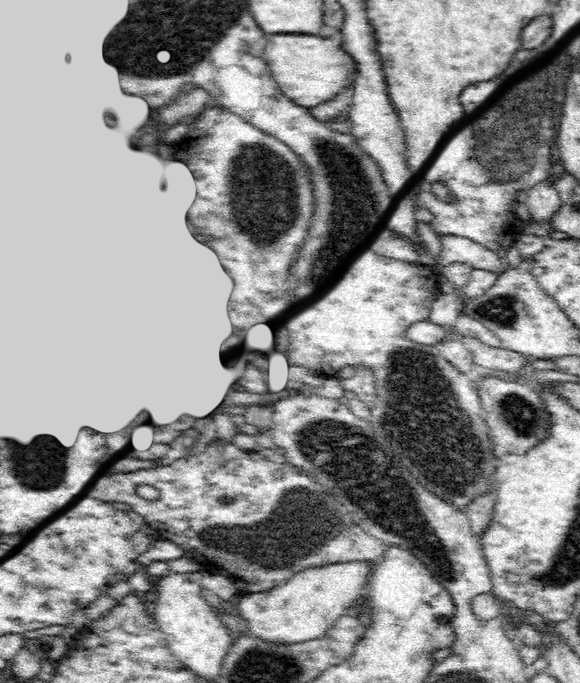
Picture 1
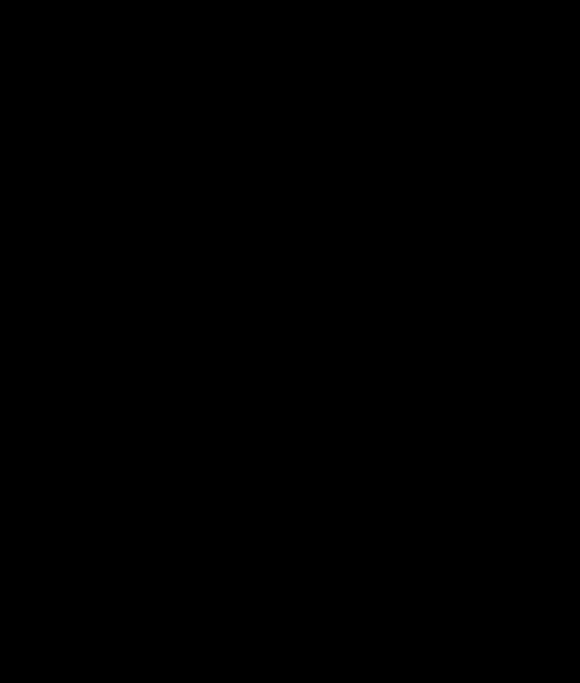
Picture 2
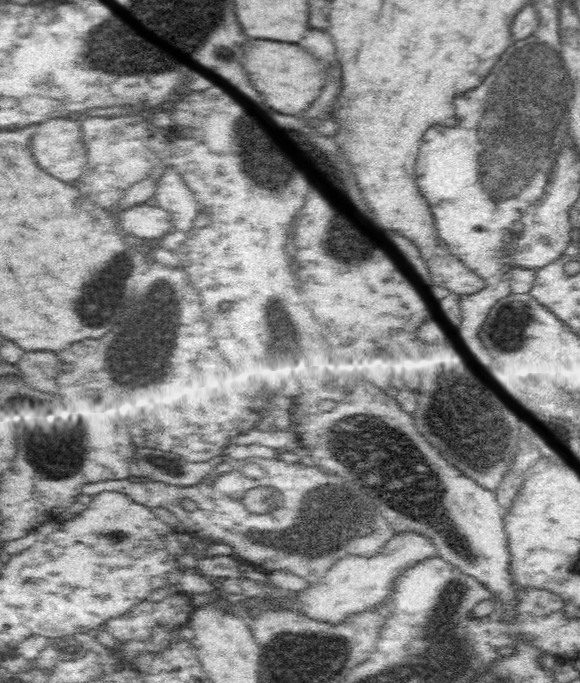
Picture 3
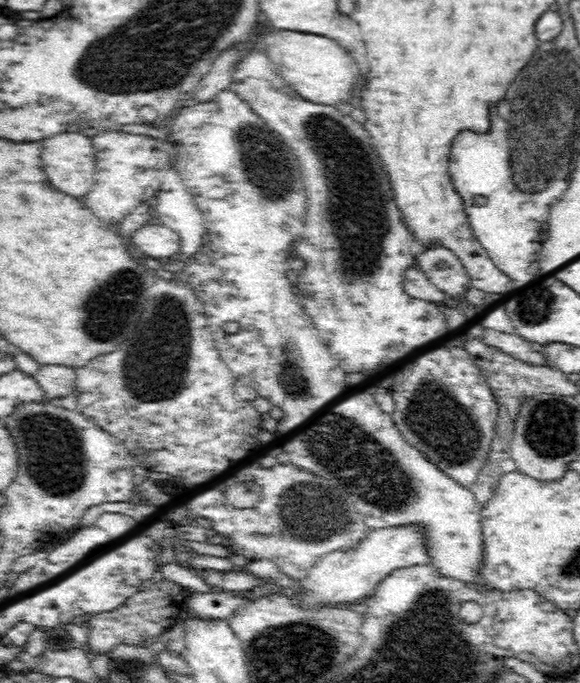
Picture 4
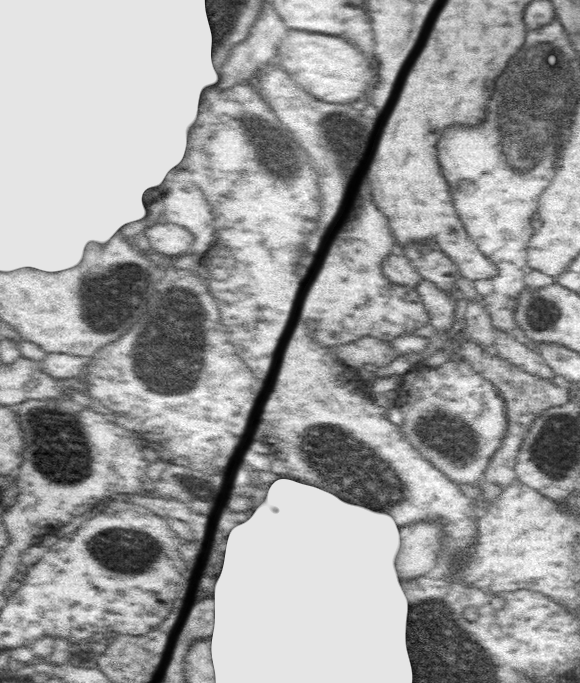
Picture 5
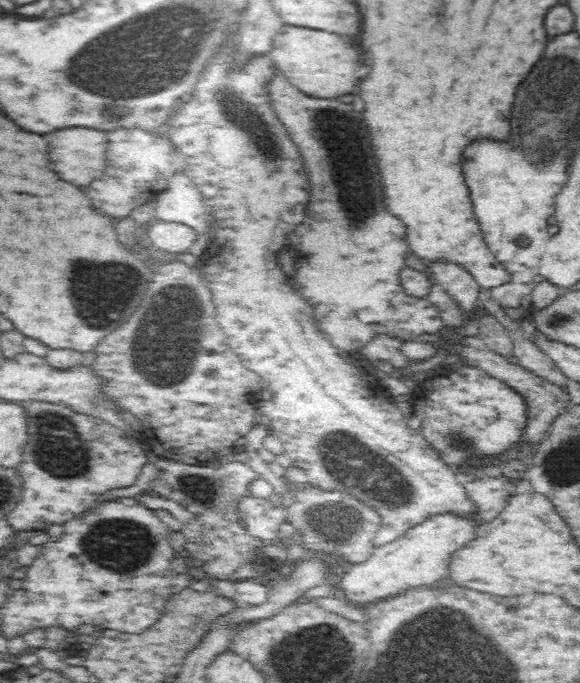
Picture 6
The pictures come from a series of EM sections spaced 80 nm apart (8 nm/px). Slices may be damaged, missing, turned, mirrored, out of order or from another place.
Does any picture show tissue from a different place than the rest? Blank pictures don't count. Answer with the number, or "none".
none

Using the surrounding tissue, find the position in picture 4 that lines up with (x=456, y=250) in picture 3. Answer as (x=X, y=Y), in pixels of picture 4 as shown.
(x=483, y=246)

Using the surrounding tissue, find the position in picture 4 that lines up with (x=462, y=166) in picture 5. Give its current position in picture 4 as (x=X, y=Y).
(x=480, y=180)

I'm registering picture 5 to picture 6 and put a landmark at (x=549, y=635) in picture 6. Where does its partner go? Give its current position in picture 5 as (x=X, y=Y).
(x=542, y=632)

